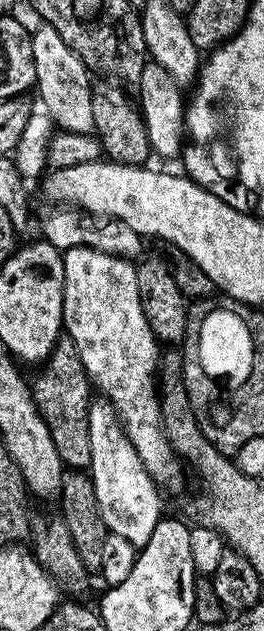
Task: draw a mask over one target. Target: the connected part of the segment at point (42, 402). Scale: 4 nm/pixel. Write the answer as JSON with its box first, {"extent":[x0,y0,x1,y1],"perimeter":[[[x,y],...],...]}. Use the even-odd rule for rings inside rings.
{"extent":[30,334,93,469],"perimeter":[[[60,334],[55,348],[45,360],[45,365],[38,368],[39,376],[30,384],[31,396],[35,399],[37,409],[49,425],[49,433],[53,437],[53,445],[57,445],[57,453],[61,457],[64,468],[87,469],[90,465],[89,447],[89,413],[88,404],[93,399],[93,384],[87,377],[87,371],[81,365],[81,357],[66,335]]]}

